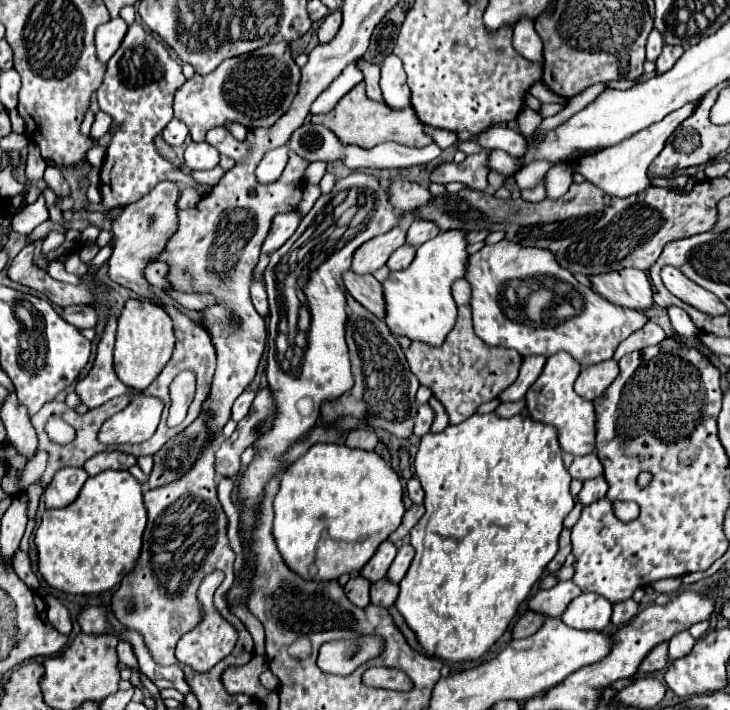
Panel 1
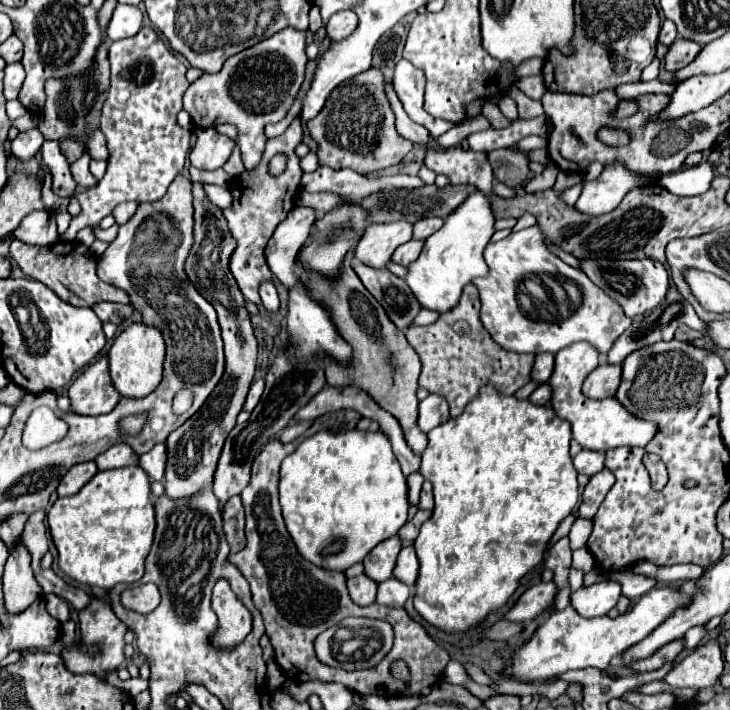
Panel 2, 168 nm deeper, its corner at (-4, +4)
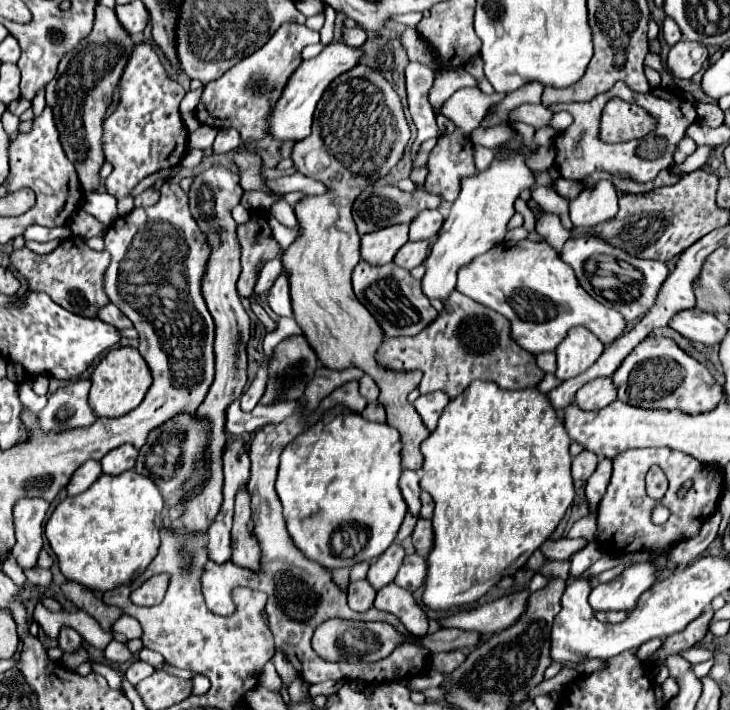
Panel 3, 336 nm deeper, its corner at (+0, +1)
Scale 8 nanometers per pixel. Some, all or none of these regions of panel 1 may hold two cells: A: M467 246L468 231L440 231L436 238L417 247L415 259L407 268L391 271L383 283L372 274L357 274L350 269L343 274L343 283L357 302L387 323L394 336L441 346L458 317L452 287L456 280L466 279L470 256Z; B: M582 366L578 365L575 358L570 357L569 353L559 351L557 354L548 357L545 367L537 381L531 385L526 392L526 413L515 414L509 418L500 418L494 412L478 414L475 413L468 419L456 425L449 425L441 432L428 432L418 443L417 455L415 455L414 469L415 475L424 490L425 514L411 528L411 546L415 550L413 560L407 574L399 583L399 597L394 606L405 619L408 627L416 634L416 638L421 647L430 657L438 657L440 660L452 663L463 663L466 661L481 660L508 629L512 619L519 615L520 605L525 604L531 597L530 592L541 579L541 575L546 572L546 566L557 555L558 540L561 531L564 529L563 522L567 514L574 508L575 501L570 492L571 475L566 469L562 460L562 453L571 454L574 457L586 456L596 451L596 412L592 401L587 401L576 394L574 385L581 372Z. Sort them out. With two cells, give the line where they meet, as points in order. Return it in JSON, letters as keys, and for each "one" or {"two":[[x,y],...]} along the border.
{"A":{"two":[[382,283],[381,290],[385,305],[384,319]]},"B":{"two":[[526,413],[536,421],[542,421],[557,428],[557,439],[562,452]]}}

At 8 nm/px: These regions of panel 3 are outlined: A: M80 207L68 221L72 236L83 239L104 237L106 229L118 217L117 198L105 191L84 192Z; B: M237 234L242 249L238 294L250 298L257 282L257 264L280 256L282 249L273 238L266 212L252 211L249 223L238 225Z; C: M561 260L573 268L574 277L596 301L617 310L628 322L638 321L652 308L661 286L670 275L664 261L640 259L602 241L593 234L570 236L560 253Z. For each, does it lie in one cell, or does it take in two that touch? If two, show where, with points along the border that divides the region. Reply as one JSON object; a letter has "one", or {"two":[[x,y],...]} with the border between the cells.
{"A":{"two":[[79,208],[92,214],[107,227]]},"B":"one","C":"one"}

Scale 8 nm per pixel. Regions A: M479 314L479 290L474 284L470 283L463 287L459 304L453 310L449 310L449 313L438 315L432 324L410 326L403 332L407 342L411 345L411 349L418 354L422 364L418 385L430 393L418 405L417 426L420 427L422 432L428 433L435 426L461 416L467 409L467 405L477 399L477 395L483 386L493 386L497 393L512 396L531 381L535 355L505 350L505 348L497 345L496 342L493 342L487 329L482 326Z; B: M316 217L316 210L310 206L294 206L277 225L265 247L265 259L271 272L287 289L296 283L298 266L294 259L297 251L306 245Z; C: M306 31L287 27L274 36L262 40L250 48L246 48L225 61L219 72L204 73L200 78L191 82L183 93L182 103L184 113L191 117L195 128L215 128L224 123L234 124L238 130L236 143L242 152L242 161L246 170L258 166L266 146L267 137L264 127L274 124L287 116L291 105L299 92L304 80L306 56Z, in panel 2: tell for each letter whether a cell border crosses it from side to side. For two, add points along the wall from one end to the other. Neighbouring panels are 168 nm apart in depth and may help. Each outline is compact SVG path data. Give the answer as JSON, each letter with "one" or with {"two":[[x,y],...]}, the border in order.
{"A":{"two":[[430,393],[436,393],[443,398],[447,404],[450,418]]},"B":"one","C":"one"}

